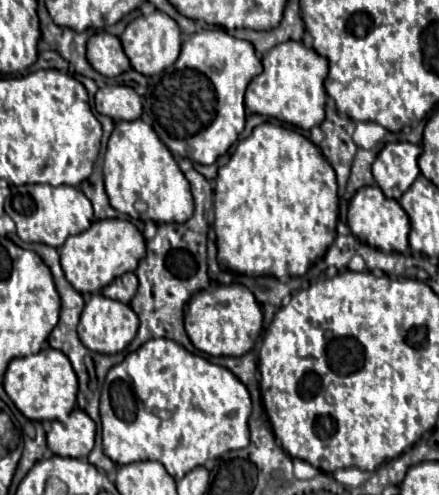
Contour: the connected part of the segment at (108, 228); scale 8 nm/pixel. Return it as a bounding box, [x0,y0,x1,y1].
[60,218,146,292]

